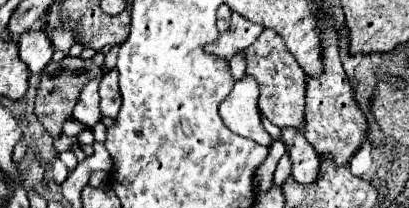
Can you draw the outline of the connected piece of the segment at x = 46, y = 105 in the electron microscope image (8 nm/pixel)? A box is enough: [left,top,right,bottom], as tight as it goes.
[35,56,99,138]

